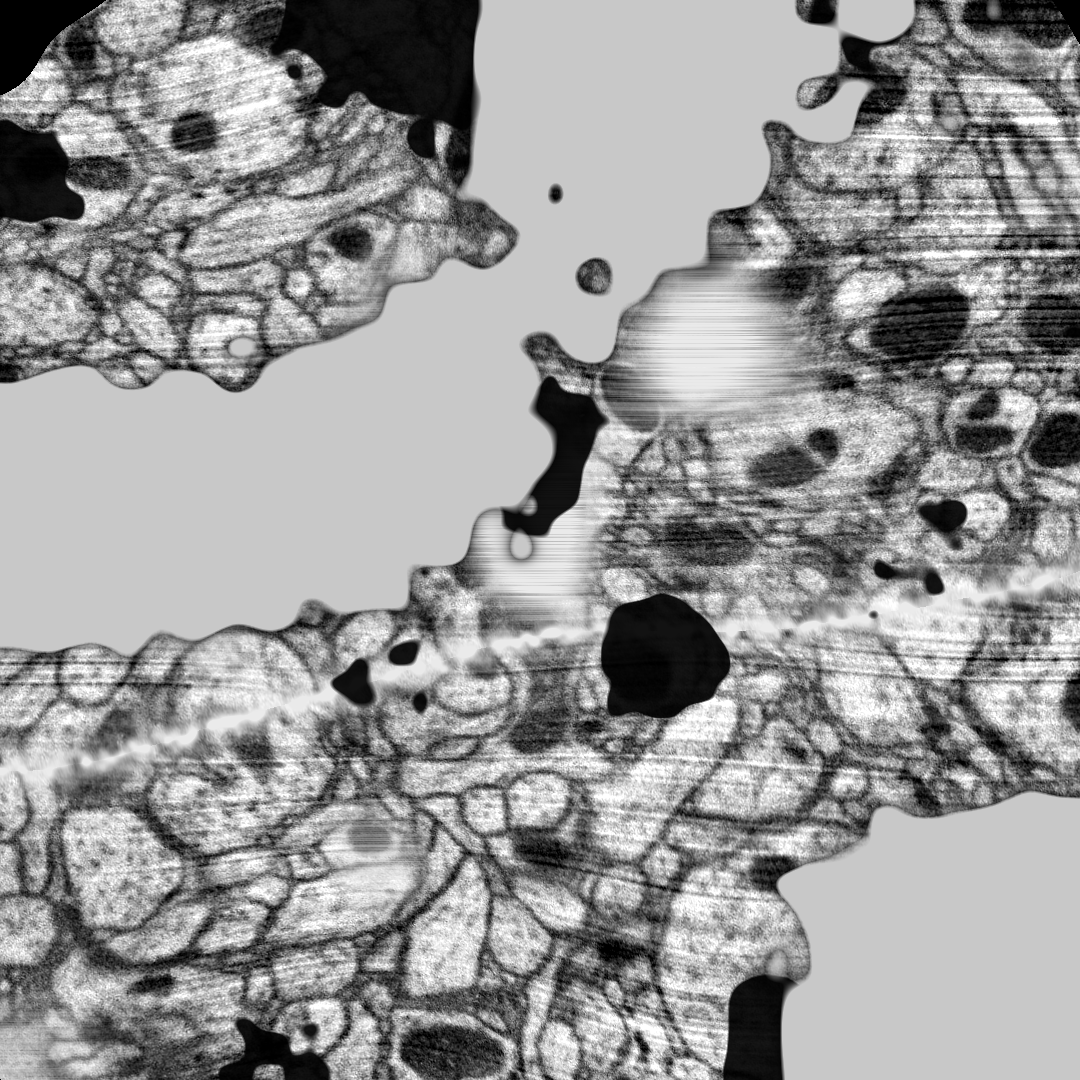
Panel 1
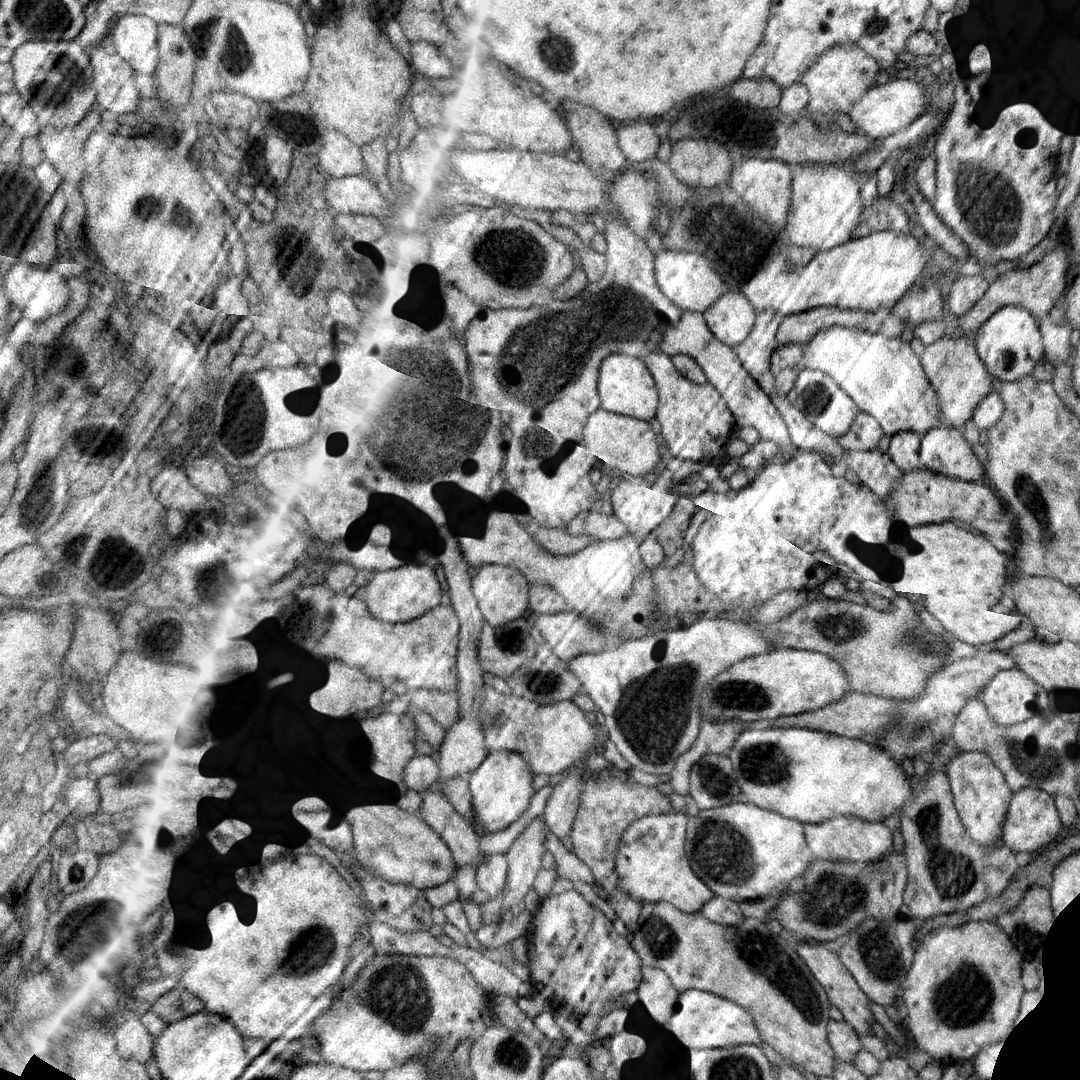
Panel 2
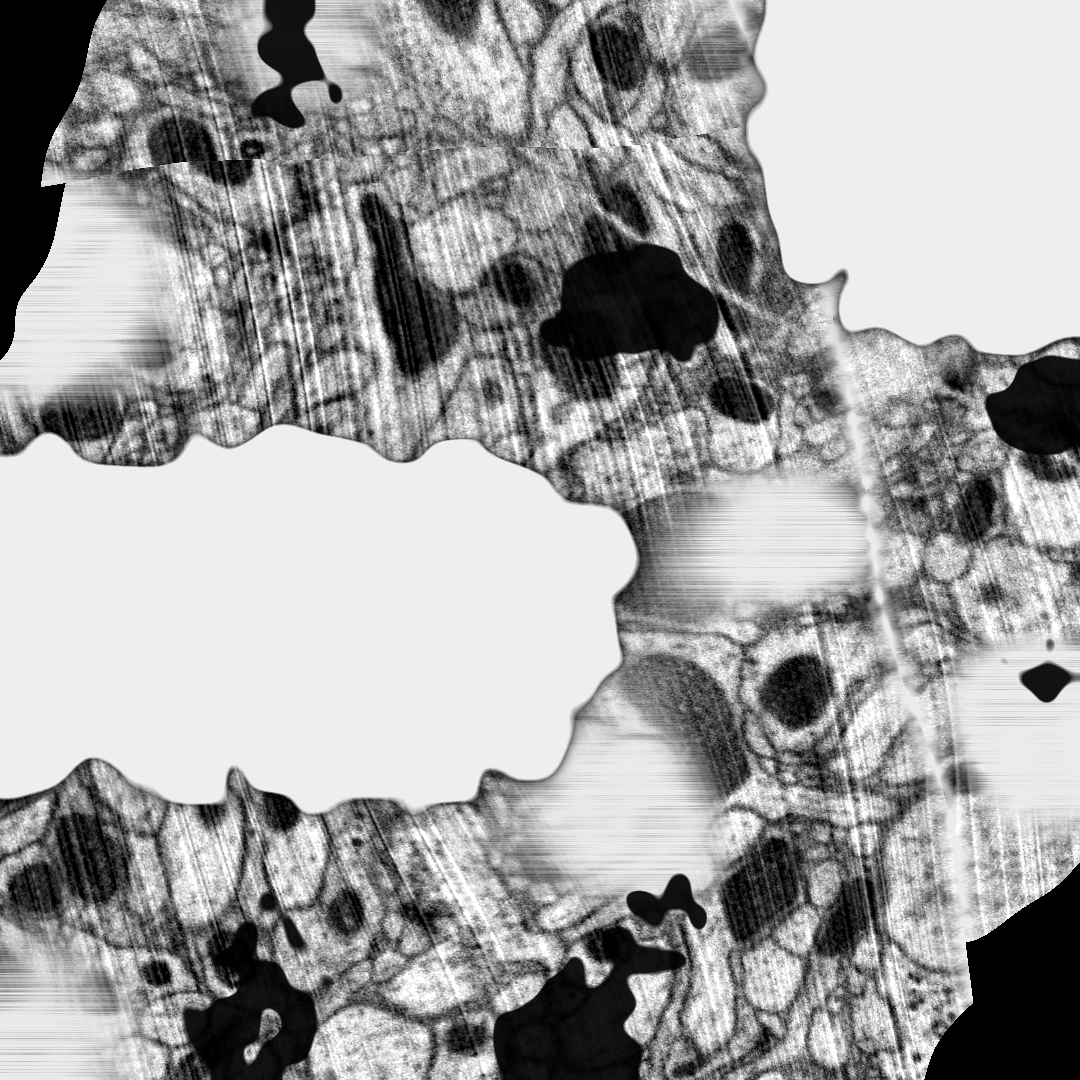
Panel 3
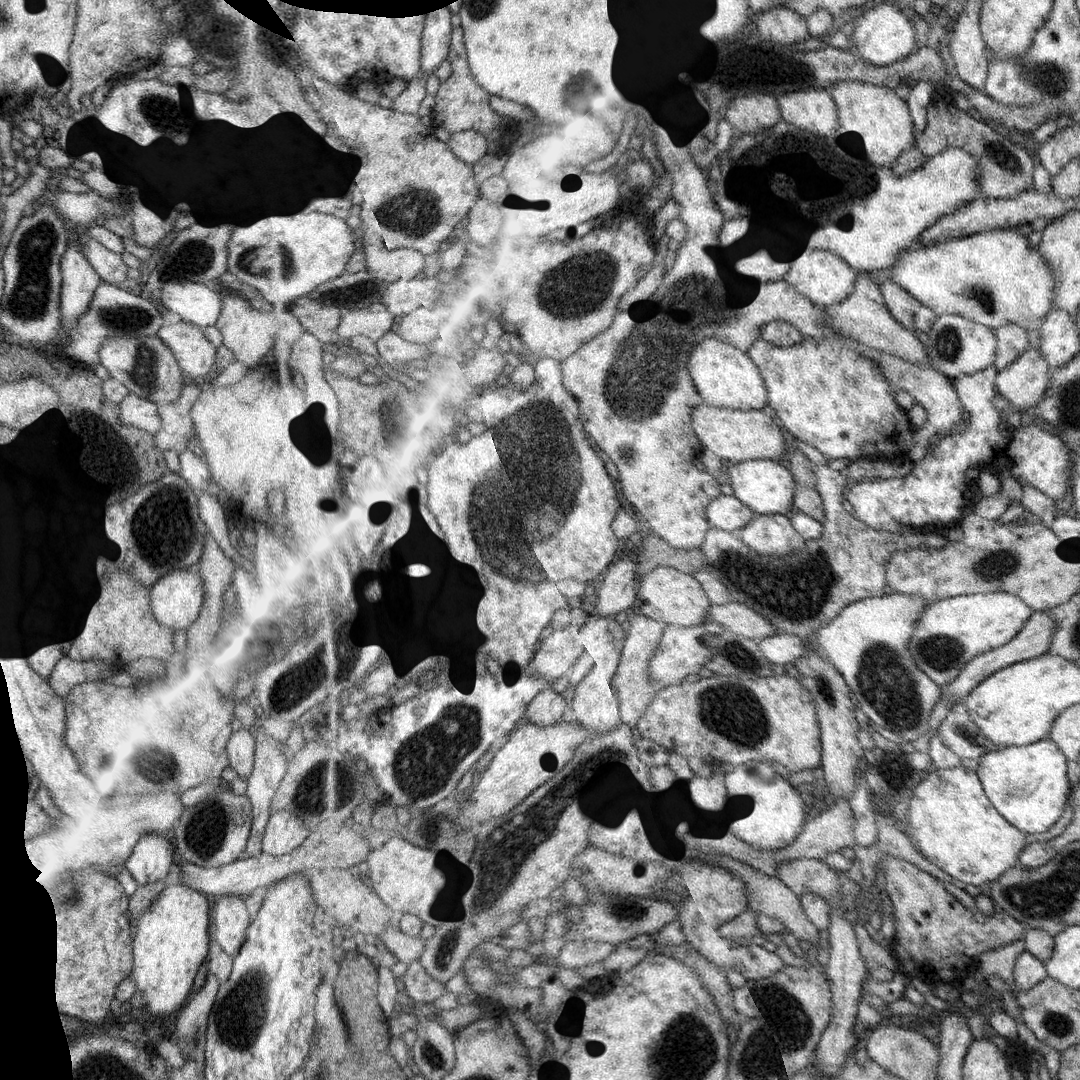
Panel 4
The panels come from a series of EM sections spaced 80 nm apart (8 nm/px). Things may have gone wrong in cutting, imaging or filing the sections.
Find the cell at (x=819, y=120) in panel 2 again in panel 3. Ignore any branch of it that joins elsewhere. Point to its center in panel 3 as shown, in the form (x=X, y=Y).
(x=871, y=1023)

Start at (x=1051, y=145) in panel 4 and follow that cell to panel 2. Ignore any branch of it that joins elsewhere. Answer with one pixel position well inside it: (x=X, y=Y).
(x=965, y=295)

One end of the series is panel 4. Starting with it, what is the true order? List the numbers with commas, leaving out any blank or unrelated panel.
4, 3, 2, 1

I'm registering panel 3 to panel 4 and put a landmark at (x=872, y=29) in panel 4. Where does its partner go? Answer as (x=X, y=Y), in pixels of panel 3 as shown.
(x=837, y=1026)

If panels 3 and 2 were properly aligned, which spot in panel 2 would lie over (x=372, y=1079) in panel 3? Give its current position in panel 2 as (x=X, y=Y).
(x=959, y=569)

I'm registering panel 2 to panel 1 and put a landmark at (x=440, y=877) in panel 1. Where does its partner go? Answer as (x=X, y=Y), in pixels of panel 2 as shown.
(x=823, y=319)

